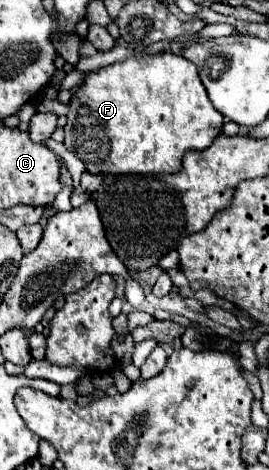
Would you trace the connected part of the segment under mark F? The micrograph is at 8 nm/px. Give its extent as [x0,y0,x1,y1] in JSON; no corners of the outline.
[64,51,224,175]

